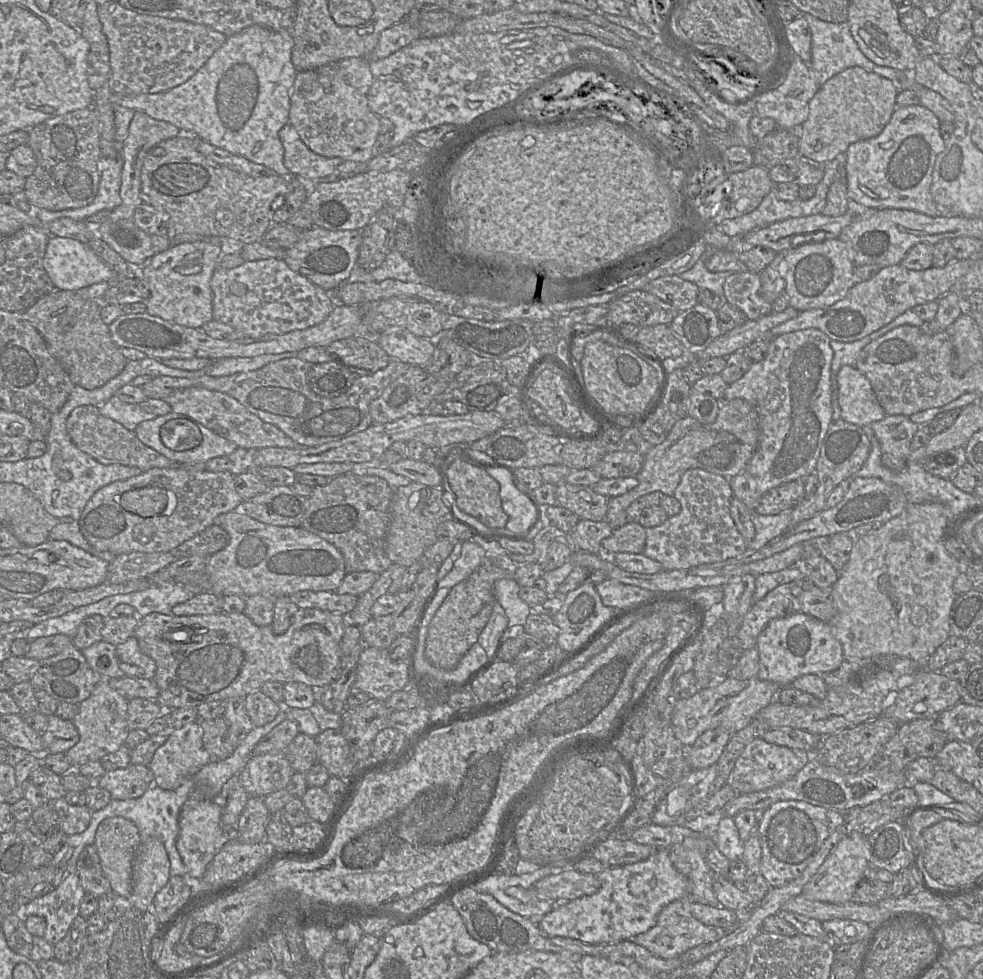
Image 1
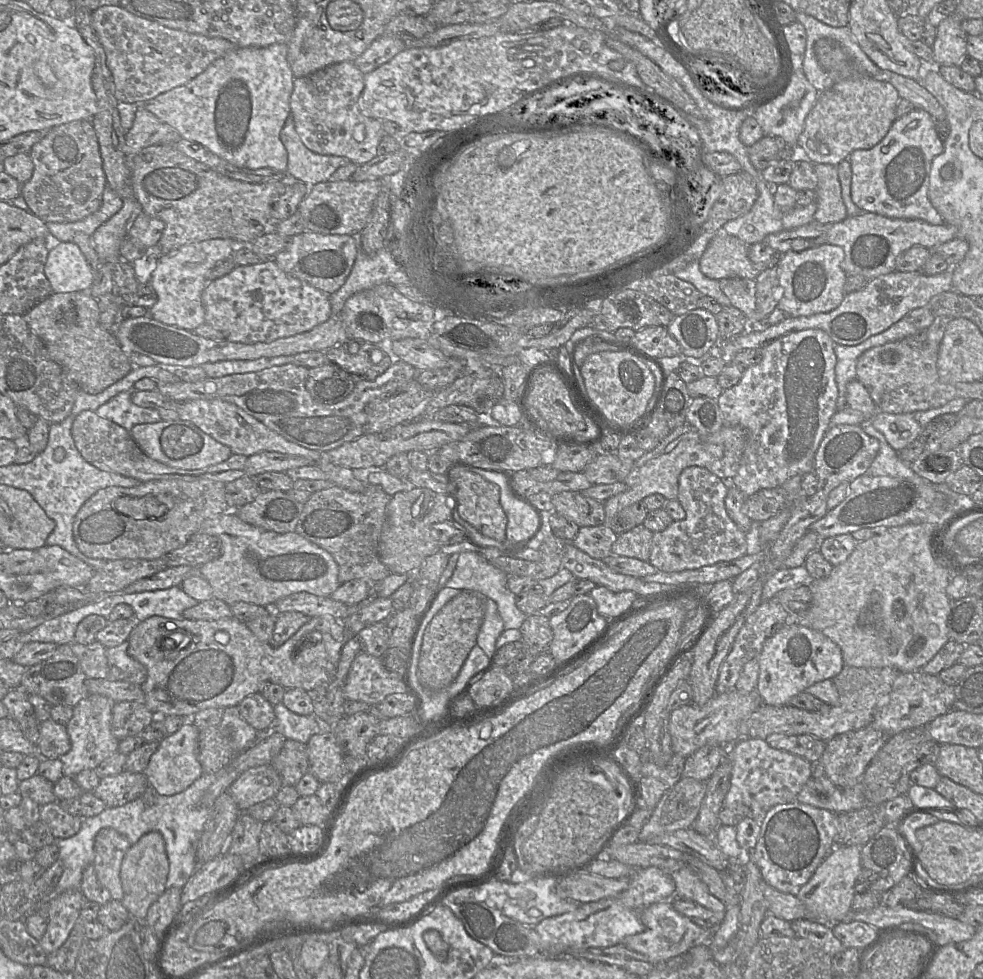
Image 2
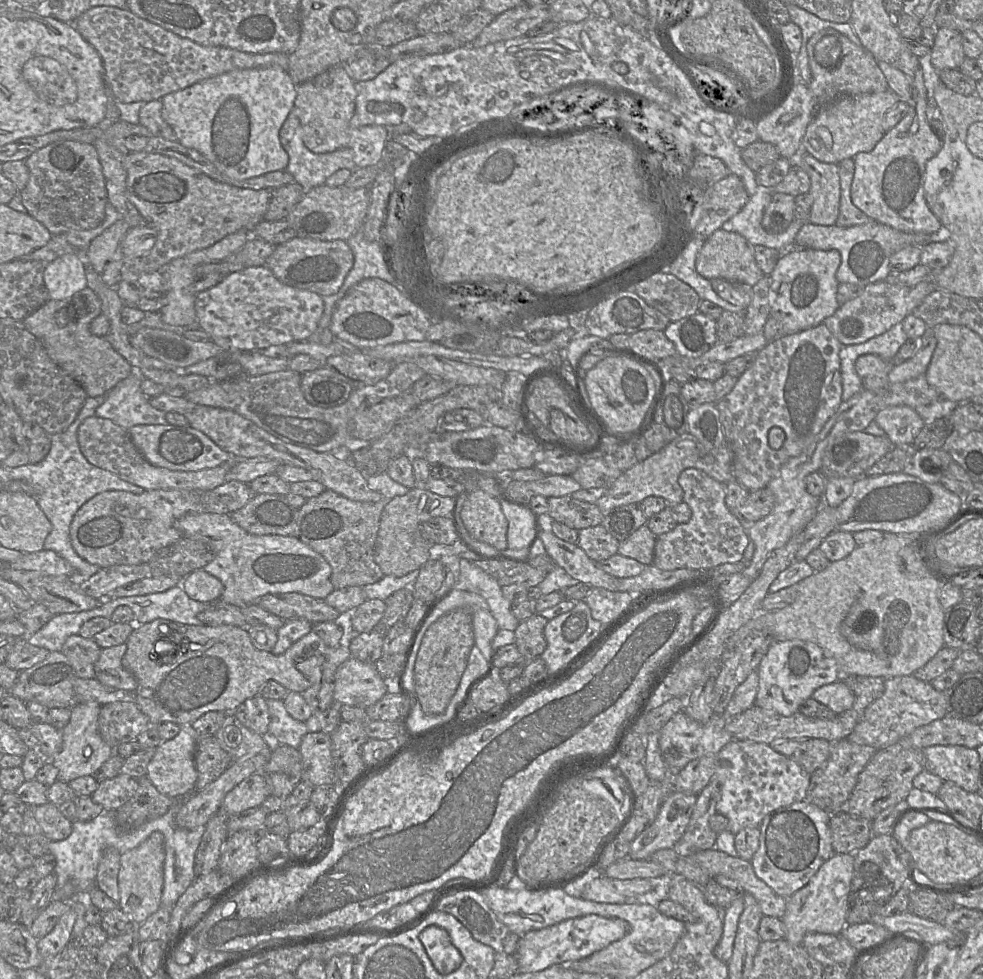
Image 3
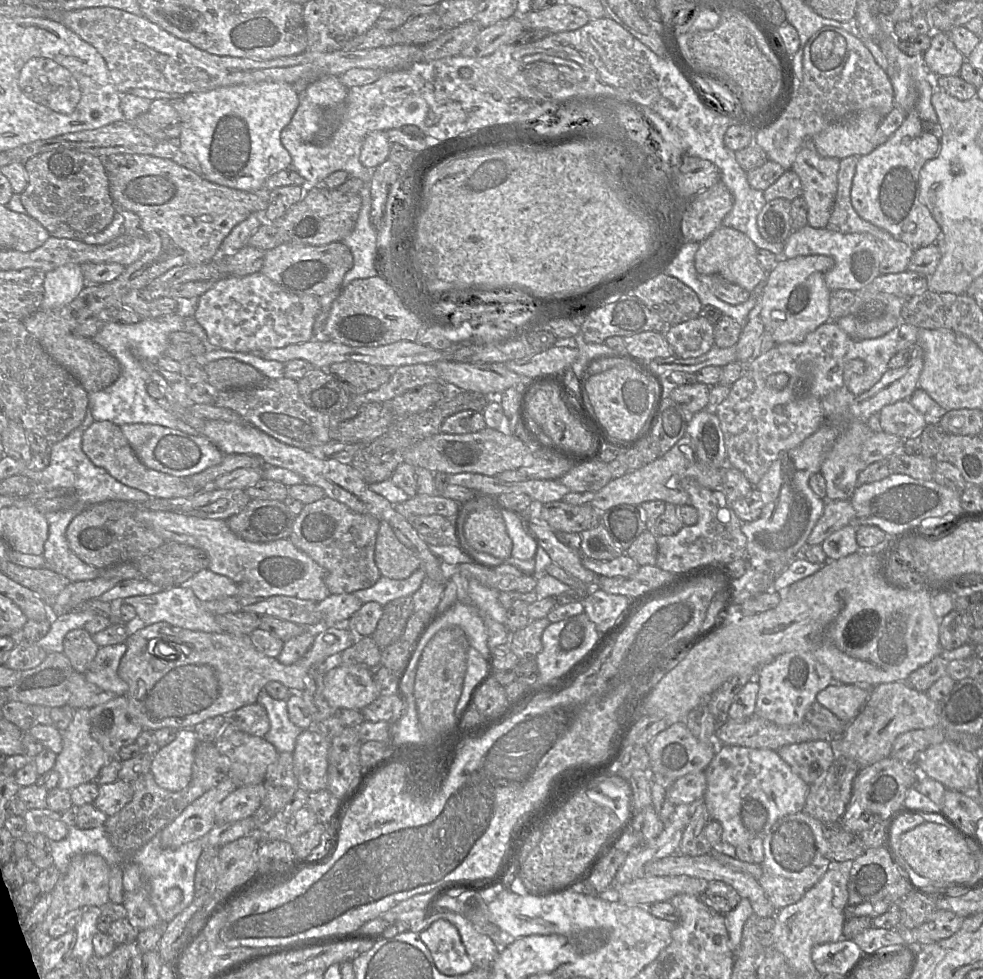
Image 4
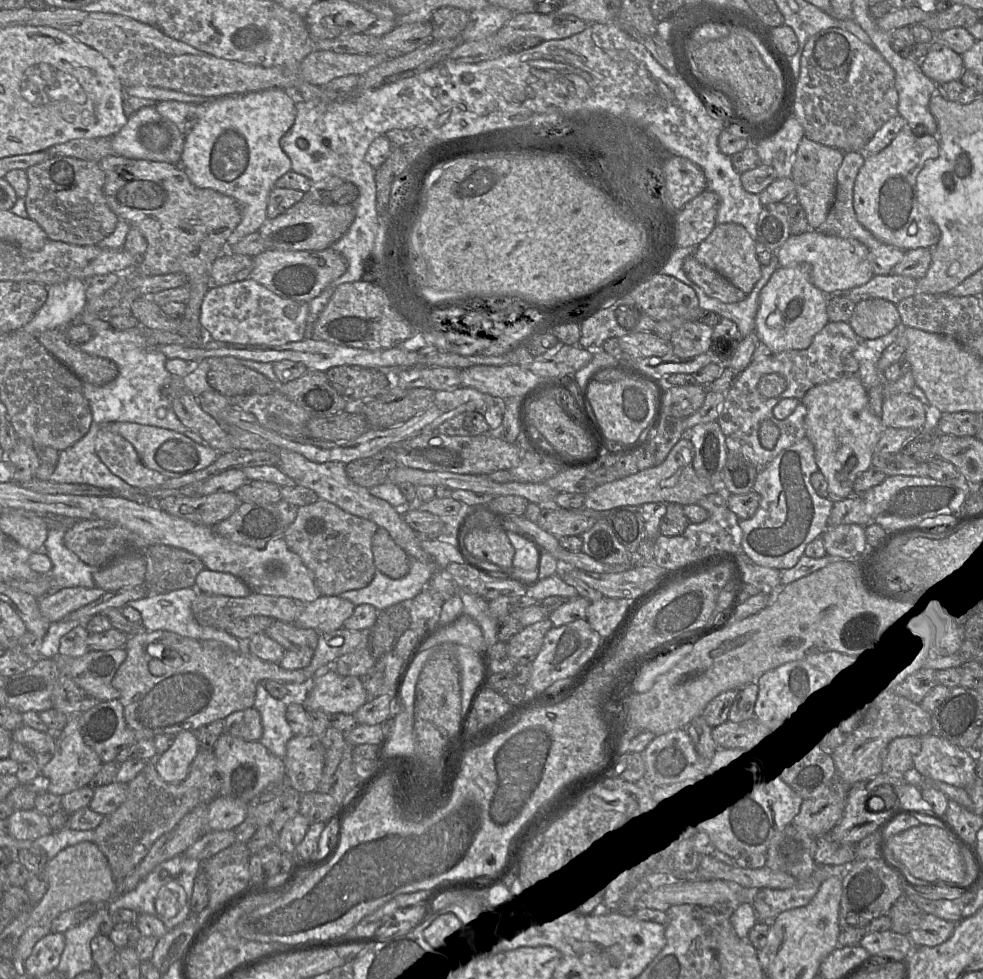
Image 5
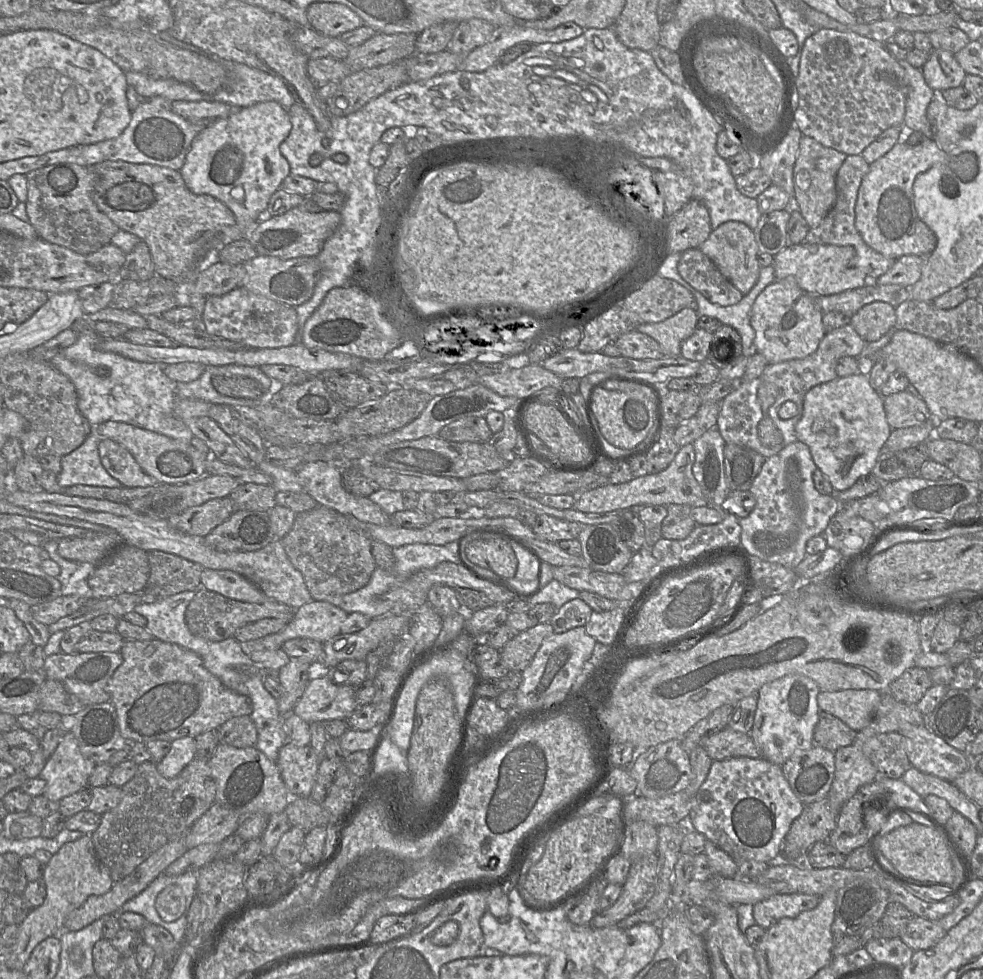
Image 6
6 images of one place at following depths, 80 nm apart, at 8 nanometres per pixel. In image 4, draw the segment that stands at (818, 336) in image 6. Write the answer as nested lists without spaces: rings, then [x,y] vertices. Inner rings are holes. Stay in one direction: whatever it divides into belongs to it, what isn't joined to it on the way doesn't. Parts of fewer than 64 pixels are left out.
[[[825,255],[779,258],[774,269],[766,272],[761,318],[765,331],[772,335],[776,344],[800,343],[809,333],[830,321],[831,291],[826,286],[824,276],[834,264],[834,259]]]

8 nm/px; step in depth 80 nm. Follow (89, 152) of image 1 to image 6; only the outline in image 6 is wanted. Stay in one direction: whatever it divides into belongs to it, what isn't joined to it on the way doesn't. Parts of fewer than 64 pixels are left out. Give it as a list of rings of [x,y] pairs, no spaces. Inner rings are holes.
[[[58,163],[33,170],[26,175],[26,210],[38,237],[88,256],[111,243],[118,226],[95,204],[92,193],[96,174],[91,167]]]

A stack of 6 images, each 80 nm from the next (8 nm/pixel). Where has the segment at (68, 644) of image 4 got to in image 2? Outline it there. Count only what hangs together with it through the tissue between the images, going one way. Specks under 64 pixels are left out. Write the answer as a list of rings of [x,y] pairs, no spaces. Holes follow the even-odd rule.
[[[95,641],[88,645],[73,642],[71,648],[88,679],[109,678],[107,648],[100,642]]]

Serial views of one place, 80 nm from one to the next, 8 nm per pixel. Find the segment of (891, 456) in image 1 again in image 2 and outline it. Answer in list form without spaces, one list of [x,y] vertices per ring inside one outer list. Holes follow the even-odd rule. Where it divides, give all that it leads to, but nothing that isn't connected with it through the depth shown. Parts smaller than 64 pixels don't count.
[[[880,411],[870,421],[896,452],[913,442],[921,432],[921,425],[913,413],[893,414]]]

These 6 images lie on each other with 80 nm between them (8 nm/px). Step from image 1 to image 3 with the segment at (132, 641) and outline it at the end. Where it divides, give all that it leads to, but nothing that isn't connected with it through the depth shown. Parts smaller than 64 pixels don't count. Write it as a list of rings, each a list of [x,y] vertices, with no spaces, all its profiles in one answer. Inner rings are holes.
[[[126,643],[101,648],[100,656],[95,663],[95,678],[105,686],[134,693],[137,680],[122,665],[126,650]]]

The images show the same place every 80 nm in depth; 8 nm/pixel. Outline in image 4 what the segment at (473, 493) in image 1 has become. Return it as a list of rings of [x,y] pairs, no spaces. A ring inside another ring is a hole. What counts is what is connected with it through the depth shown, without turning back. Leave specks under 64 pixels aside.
[[[488,507],[472,511],[464,523],[464,535],[469,546],[500,559],[511,557],[512,540],[501,513]]]

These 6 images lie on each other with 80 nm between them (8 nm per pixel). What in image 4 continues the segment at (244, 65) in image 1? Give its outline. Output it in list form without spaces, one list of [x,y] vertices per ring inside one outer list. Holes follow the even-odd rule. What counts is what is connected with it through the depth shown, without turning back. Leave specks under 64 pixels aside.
[[[264,81],[190,93],[170,101],[181,122],[181,132],[175,142],[184,153],[197,160],[201,169],[200,175],[208,181],[247,192],[261,191],[270,176],[290,167],[291,156],[281,144],[280,135],[300,103],[300,94],[293,85]]]

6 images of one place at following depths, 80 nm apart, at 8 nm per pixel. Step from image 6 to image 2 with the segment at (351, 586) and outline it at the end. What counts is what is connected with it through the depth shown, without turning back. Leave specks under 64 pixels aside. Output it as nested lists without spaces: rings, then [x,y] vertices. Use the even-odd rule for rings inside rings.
[[[365,484],[363,492],[351,492],[337,485],[310,495],[295,532],[328,551],[336,561],[339,583],[363,579],[376,583],[390,574],[379,558],[379,541],[389,496],[381,486]]]

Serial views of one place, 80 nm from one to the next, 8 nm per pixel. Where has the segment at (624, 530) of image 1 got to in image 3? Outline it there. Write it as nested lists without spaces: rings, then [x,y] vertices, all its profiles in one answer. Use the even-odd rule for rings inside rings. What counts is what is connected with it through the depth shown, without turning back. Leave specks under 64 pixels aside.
[[[642,525],[626,540],[619,543],[617,554],[637,560],[644,565],[653,564],[656,536]]]

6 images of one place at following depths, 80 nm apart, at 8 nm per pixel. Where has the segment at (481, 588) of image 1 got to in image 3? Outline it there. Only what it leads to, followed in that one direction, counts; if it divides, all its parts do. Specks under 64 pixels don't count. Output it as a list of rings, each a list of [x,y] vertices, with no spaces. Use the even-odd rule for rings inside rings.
[[[456,609],[439,617],[424,634],[415,664],[415,689],[425,714],[441,714],[456,693],[466,669],[468,657],[475,645],[472,616]]]

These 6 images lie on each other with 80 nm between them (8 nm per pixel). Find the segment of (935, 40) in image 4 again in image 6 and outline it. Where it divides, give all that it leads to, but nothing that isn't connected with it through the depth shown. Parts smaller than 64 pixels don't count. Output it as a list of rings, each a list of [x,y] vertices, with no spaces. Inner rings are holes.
[[[939,49],[930,52],[921,72],[927,85],[937,93],[961,86],[967,75],[953,53]]]

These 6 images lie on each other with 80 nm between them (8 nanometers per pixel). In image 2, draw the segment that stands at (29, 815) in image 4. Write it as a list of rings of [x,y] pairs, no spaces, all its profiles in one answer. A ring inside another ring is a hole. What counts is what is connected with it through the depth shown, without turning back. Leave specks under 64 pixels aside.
[[[59,801],[42,805],[40,820],[47,824],[55,838],[69,838],[81,828],[83,817],[66,812]]]

